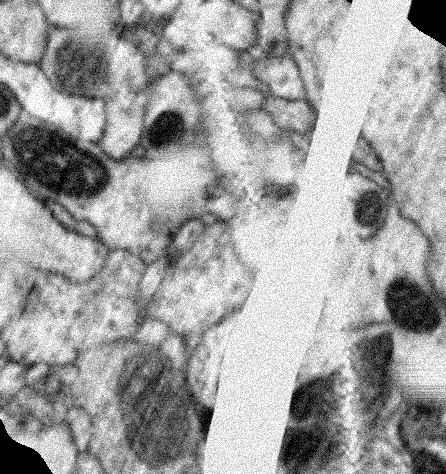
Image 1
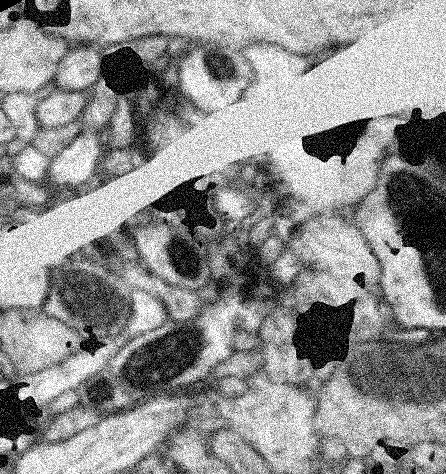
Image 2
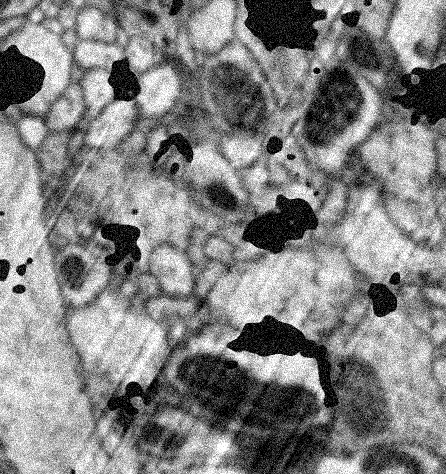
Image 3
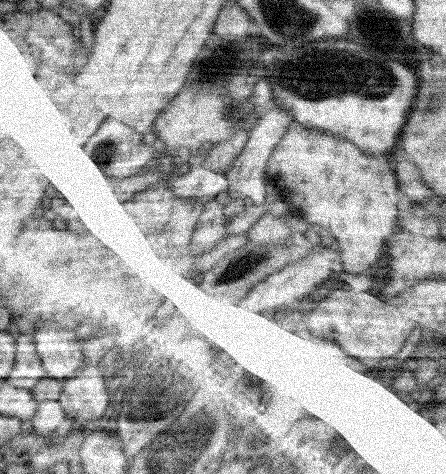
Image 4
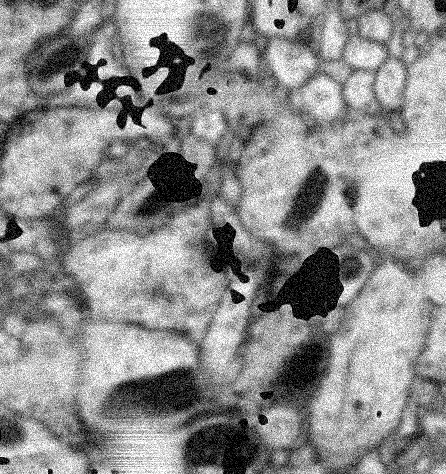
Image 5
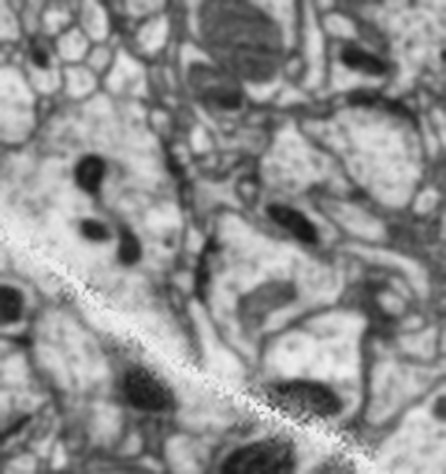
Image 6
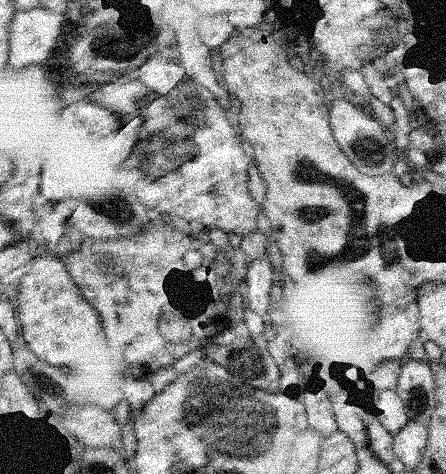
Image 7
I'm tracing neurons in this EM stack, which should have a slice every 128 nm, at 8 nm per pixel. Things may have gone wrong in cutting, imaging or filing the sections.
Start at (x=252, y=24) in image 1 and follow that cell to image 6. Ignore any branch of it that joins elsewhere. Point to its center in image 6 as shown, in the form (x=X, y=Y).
(x=77, y=81)

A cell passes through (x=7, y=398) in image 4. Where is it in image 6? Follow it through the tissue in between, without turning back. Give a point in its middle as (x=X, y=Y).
(x=70, y=46)

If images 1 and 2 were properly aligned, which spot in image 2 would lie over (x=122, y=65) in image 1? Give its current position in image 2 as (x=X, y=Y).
(x=107, y=262)

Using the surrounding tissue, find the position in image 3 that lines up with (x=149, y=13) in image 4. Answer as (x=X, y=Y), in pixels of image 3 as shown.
(x=31, y=425)

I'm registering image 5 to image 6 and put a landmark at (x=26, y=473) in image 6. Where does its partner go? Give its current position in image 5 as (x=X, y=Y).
(x=436, y=434)

